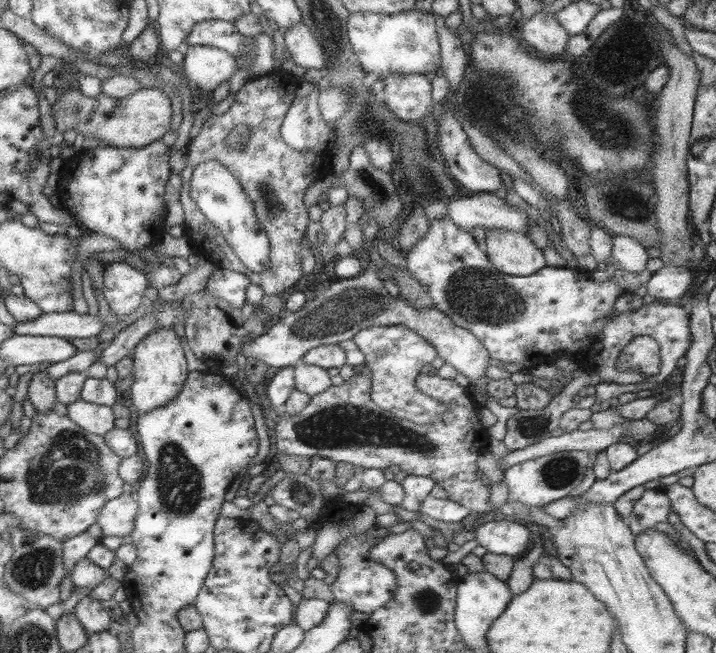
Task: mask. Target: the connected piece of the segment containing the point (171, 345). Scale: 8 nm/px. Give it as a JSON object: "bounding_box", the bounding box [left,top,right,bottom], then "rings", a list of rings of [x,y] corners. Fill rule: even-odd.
{"bounding_box":[130,329,188,414],"rings":[[[172,329],[151,331],[151,334],[147,334],[143,340],[135,344],[131,359],[133,380],[130,388],[134,414],[145,414],[153,408],[165,406],[183,389],[188,372],[185,369],[182,344]]]}

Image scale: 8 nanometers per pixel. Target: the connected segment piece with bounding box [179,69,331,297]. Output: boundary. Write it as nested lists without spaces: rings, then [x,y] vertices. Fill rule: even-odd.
[[[274,70],[267,75],[260,77],[252,77],[235,93],[233,103],[229,106],[227,111],[219,115],[209,115],[207,120],[203,122],[201,130],[190,139],[187,152],[186,152],[186,163],[185,167],[181,170],[179,176],[181,176],[182,185],[180,190],[181,207],[183,207],[183,222],[181,222],[183,236],[187,236],[190,242],[194,244],[194,254],[201,257],[205,257],[213,263],[213,267],[233,270],[239,273],[245,273],[246,278],[251,284],[258,286],[268,296],[275,296],[275,294],[283,293],[286,287],[292,286],[294,283],[299,281],[302,277],[302,267],[300,264],[300,247],[304,240],[305,228],[309,221],[307,218],[307,209],[303,205],[303,194],[305,189],[311,182],[320,180],[326,174],[326,168],[329,166],[329,151],[317,150],[317,148],[307,148],[307,150],[295,150],[290,146],[287,146],[279,134],[283,117],[287,113],[287,109],[295,96],[297,87],[299,86],[300,79],[284,70]],[[245,124],[249,129],[249,138],[247,142],[243,144],[241,150],[229,150],[225,137],[227,133],[233,129],[233,127]],[[206,160],[216,160],[223,164],[225,168],[229,169],[229,172],[239,181],[247,199],[253,203],[253,213],[257,217],[257,223],[261,230],[265,231],[267,237],[270,240],[270,254],[269,254],[269,267],[261,273],[250,273],[247,268],[243,267],[243,264],[234,256],[231,248],[227,246],[223,238],[218,235],[218,230],[201,214],[196,206],[193,199],[189,196],[190,190],[190,178],[199,163]]]

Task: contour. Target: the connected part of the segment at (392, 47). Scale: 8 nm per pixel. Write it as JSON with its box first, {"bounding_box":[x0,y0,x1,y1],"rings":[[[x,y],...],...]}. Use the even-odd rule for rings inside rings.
{"bounding_box":[346,9,440,80],"rings":[[[415,9],[393,14],[353,12],[347,18],[346,35],[353,53],[370,80],[379,79],[385,74],[424,75],[440,68],[440,49],[434,18],[431,12]]]}

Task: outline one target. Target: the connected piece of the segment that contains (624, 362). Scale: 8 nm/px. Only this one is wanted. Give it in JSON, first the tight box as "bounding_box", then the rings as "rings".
{"bounding_box":[614,336,660,379],"rings":[[[635,336],[620,350],[614,368],[618,372],[635,371],[647,379],[653,378],[660,370],[659,353],[659,343],[651,336]]]}

